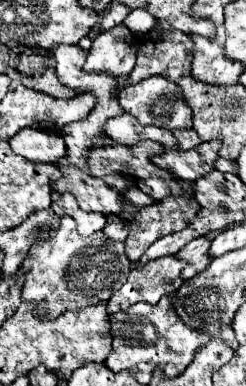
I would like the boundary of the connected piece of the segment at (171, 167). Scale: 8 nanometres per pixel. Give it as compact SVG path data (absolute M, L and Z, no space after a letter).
M213 140L213 142L203 142L201 146L187 150L187 152L165 150L161 156L153 156L151 160L159 168L171 172L173 176L177 176L181 180L195 182L197 178L201 178L203 174L213 170L219 148L221 148L221 142Z

